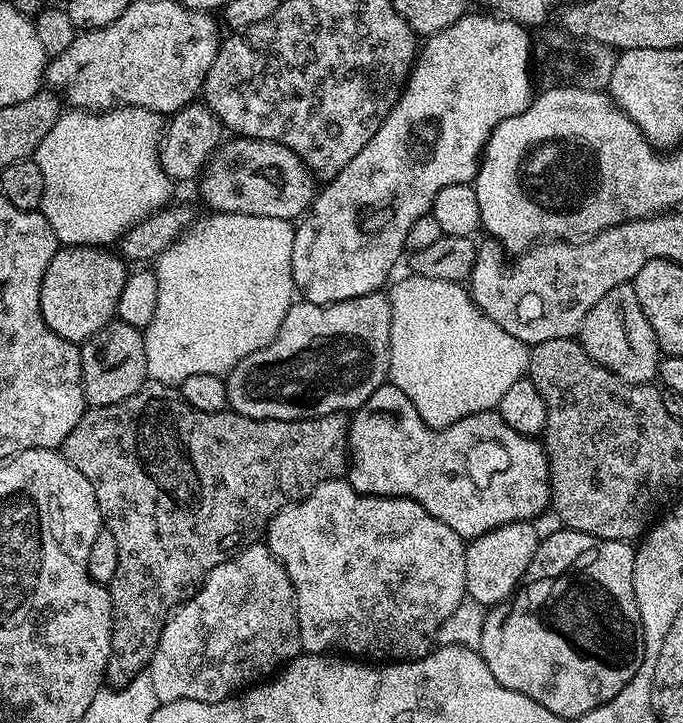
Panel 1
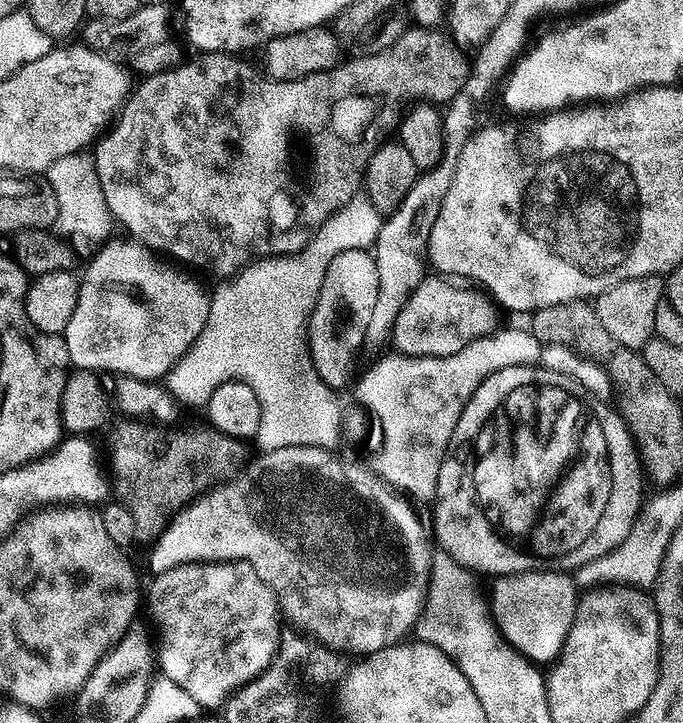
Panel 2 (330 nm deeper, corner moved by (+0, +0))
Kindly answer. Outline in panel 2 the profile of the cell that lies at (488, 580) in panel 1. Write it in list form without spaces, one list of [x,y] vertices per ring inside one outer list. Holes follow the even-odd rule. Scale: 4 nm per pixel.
[[[519,572],[513,576],[501,576],[490,593],[491,615],[497,630],[505,639],[537,666],[548,666],[560,655],[560,650],[570,626],[576,617],[578,589],[575,579],[568,572]]]

